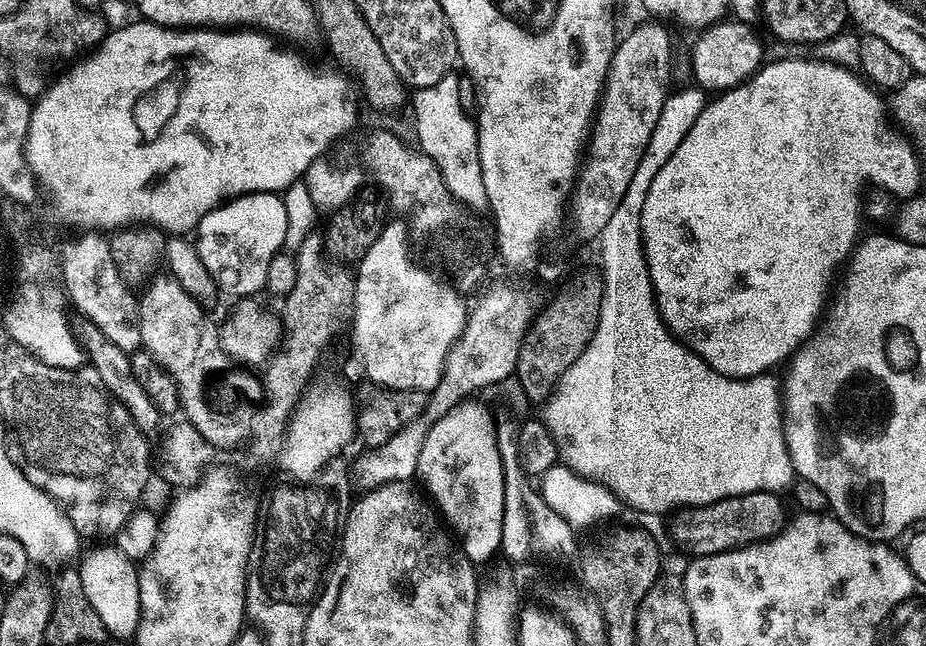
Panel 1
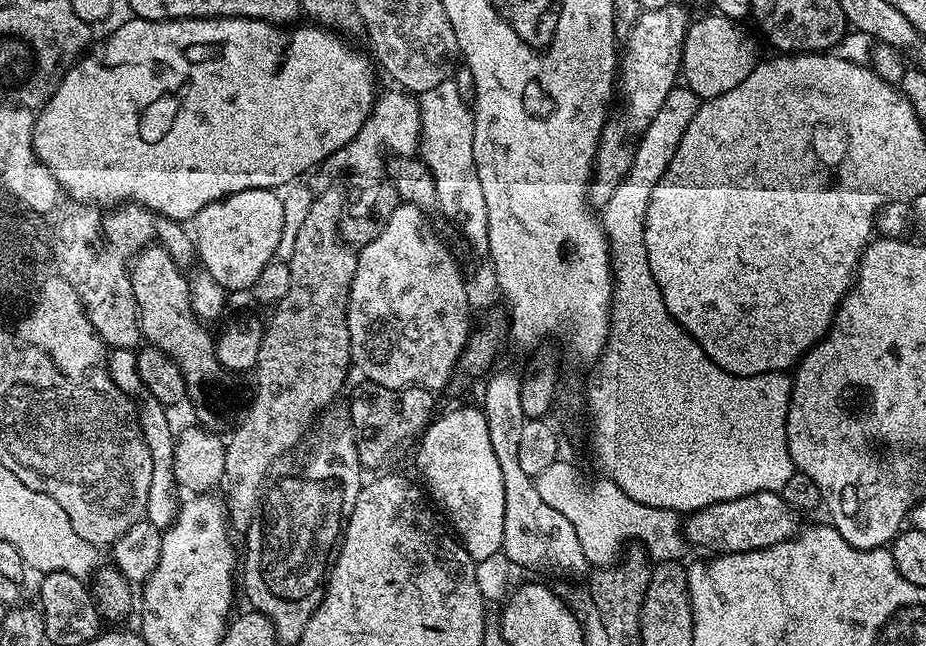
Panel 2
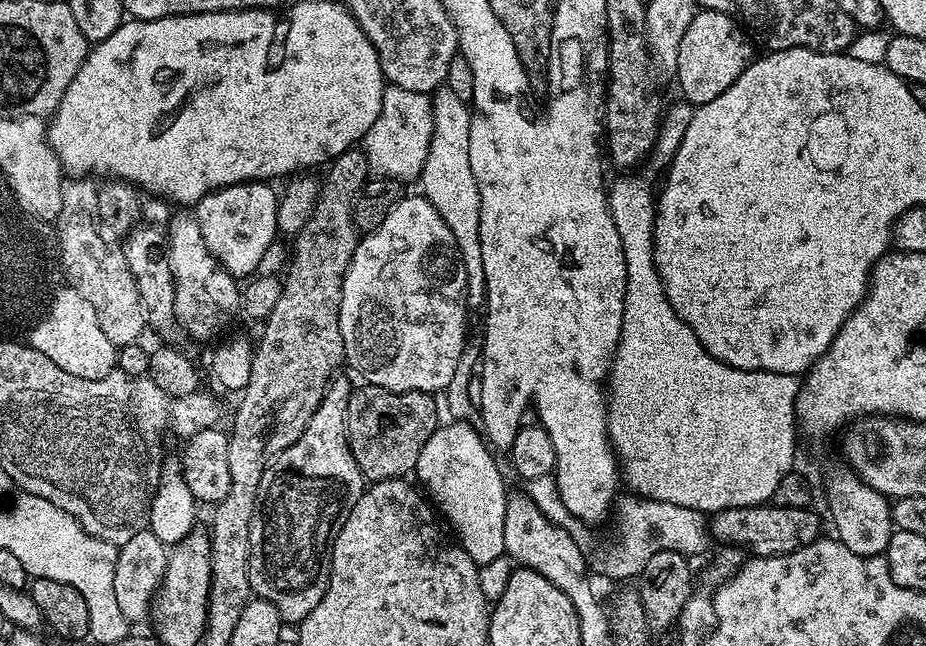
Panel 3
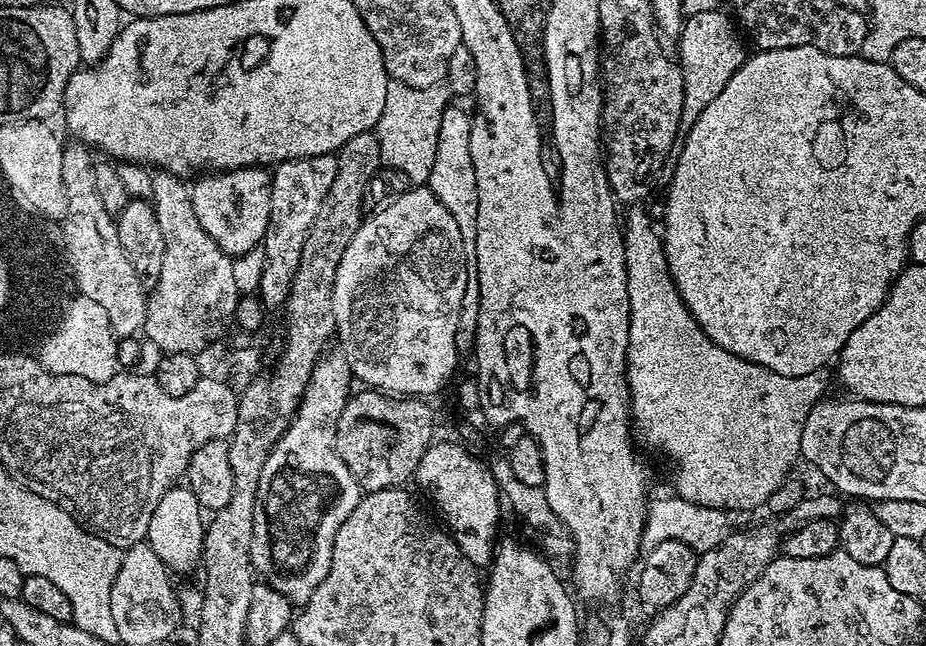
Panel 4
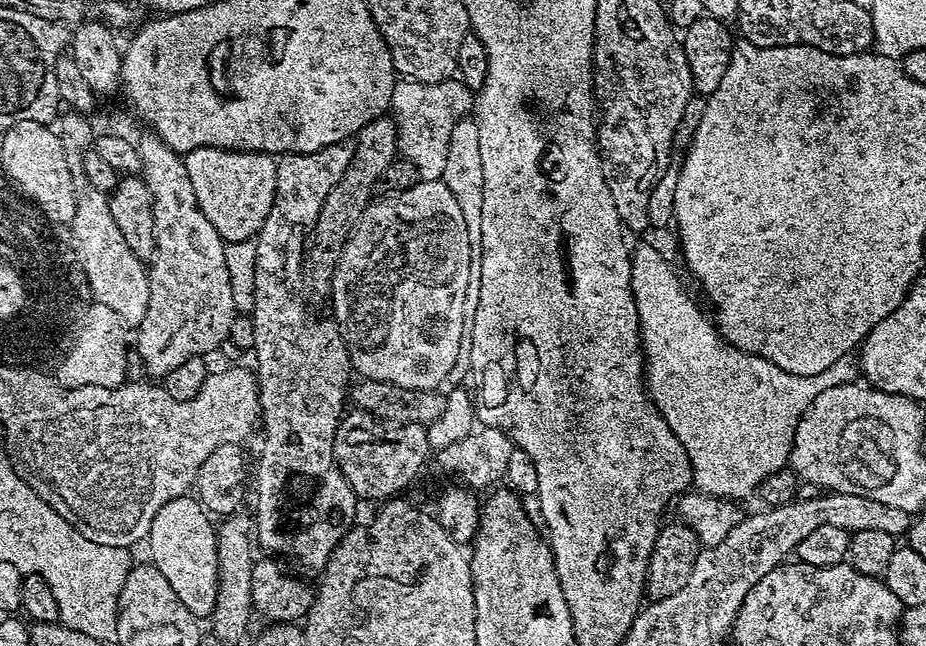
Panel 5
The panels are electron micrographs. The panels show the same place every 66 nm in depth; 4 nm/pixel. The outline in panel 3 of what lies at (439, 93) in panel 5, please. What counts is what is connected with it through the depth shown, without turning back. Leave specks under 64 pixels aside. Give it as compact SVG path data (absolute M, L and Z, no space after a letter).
M388 84L382 94L382 110L378 110L374 126L370 126L362 141L362 151L368 160L369 173L376 178L419 181L426 166L426 154L430 150L433 130L431 95L418 90L402 90L402 86Z

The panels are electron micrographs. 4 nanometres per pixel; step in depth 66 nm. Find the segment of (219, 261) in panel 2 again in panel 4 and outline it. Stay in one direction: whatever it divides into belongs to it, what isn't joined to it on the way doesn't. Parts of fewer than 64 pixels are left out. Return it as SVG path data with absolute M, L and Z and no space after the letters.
M264 166L255 168L233 168L220 170L215 174L204 174L196 185L192 184L191 198L194 214L198 214L198 222L202 222L202 230L214 238L216 245L229 254L247 254L257 251L264 243L266 226L270 222L270 198L272 197L272 177Z

